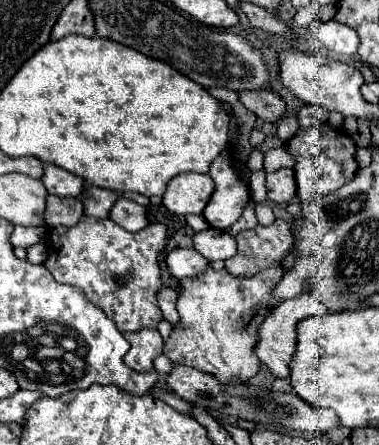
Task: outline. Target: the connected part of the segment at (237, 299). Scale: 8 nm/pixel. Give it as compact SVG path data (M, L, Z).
M207 267L207 271L199 277L181 279L177 301L177 311L181 319L177 325L173 325L173 333L165 341L163 355L175 363L185 363L199 371L211 373L213 377L219 379L221 385L235 385L239 381L249 381L261 369L261 361L255 355L255 345L259 341L259 325L267 319L271 309L275 309L281 303L277 297L273 297L273 289L281 277L283 269L279 267L269 267L265 271L255 273L253 277L235 277L225 269L215 271L213 267Z

